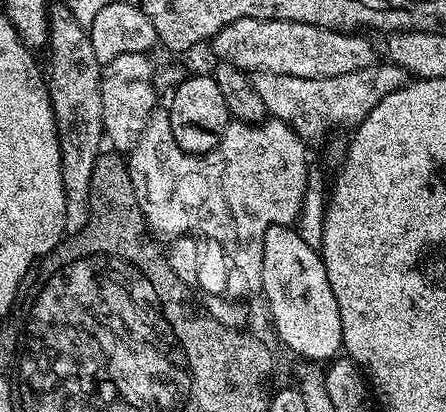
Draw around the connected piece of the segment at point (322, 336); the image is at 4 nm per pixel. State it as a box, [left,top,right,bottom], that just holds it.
[259,225,343,363]

